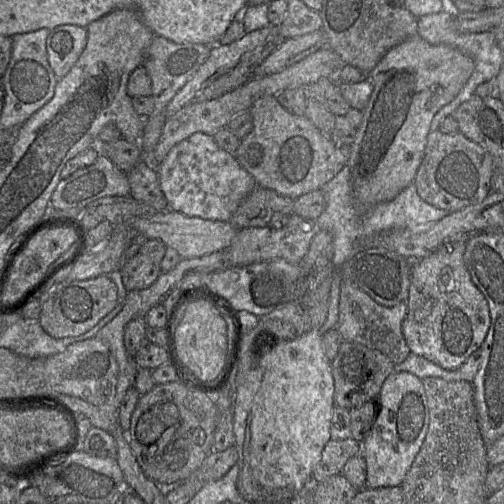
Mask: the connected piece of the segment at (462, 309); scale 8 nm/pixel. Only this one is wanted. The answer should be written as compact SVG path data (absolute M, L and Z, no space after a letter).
M468 236L450 239L453 242L452 251L441 245L413 263L402 333L411 353L422 356L446 370L457 370L481 347L491 317L484 295L472 282L464 264L463 255Z

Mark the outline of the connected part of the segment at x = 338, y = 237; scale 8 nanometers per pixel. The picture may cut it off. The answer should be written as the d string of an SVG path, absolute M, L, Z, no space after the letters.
M347 164L321 189L325 198L325 208L316 219L318 230L329 232L333 237L332 264L334 277L328 300L328 313L324 324L319 328L321 334L336 328L339 316L339 296L342 279L339 268L360 249L359 241L379 232L392 229L407 229L421 233L431 229L436 222L449 212L436 208L420 198L413 184L402 190L394 199L378 204L367 213L360 212L351 194L350 172Z

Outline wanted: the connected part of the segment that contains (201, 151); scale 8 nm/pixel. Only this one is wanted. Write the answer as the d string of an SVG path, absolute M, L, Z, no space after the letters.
M196 132L171 148L157 165L160 188L168 209L188 217L228 221L241 201L257 186L235 157L222 150L213 136Z

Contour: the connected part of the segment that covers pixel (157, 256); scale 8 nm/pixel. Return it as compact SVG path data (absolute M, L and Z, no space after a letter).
M156 239L146 240L138 252L120 268L122 283L127 292L143 290L159 277L160 263L166 246Z

